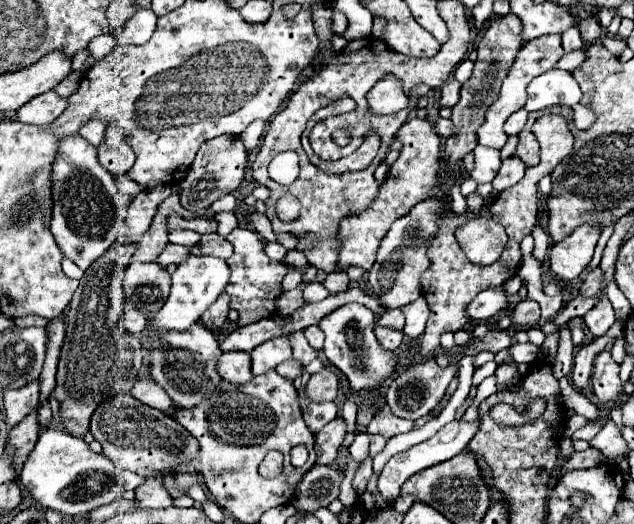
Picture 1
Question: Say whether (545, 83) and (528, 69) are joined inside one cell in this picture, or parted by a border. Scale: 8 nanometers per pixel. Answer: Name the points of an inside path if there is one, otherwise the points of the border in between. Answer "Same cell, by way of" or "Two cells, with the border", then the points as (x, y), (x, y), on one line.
Two cells, with the border (523, 109), (527, 100), (528, 84), (534, 78), (540, 76), (540, 74), (554, 69)

